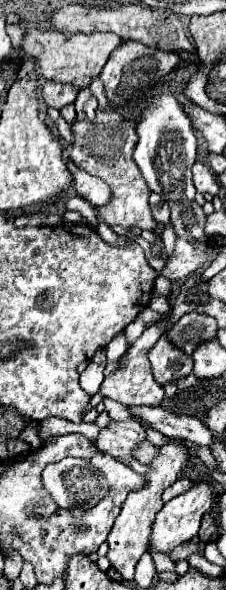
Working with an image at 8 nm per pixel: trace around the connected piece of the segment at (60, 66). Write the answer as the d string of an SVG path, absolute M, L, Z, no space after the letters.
M28 26L24 30L24 38L22 38L20 48L38 60L40 72L46 80L74 84L78 90L82 90L84 86L90 86L90 80L94 76L100 74L100 70L104 68L104 64L108 62L108 58L112 54L112 50L120 44L122 44L122 40L116 34L72 34L72 36L64 36L62 32L52 30L52 28L42 30L42 28Z

